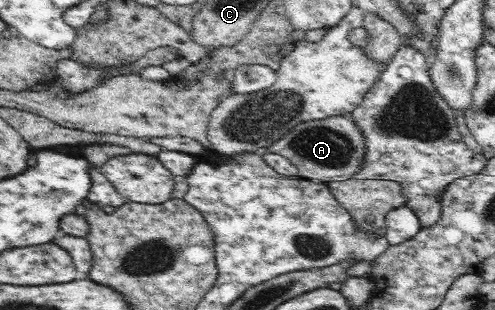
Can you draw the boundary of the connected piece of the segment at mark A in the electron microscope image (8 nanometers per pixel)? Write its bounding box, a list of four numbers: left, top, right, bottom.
[268,115,366,184]

